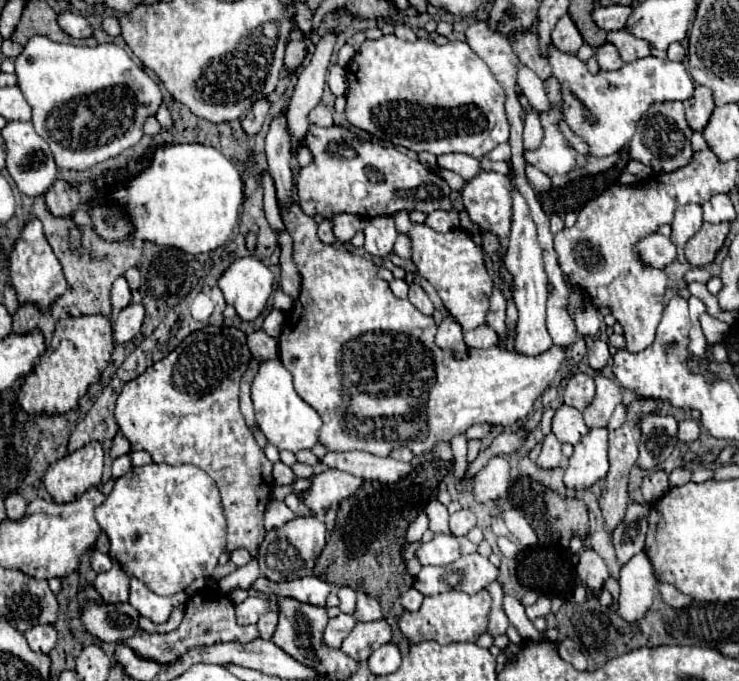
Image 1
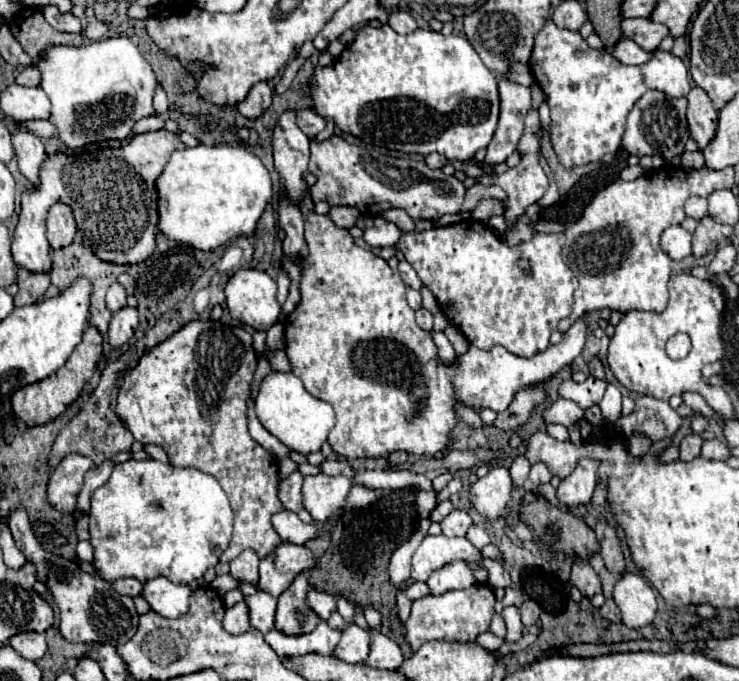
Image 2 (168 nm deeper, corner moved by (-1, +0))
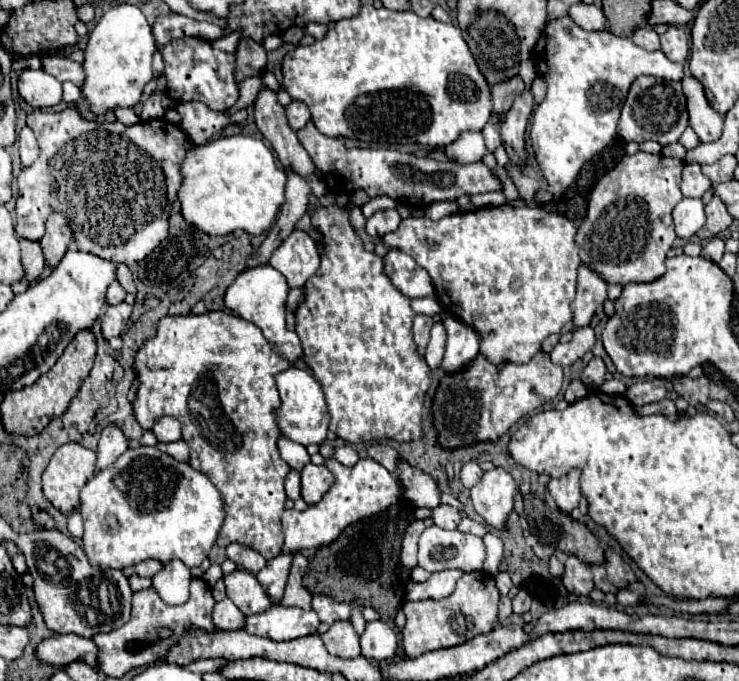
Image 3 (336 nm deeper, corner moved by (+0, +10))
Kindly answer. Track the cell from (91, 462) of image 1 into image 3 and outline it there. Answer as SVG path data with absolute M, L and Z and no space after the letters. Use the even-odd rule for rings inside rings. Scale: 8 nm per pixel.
M76 442L60 446L42 474L44 496L62 514L80 506L80 488L94 476L96 454Z

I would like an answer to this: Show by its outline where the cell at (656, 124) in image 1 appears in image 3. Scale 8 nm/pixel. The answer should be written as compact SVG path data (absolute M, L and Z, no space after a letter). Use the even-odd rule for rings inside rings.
M638 76L628 92L628 98L622 106L622 116L618 122L618 134L626 142L646 142L654 140L662 146L678 142L682 132L688 126L688 112L686 112L686 98L682 92L680 82L660 80L654 76Z

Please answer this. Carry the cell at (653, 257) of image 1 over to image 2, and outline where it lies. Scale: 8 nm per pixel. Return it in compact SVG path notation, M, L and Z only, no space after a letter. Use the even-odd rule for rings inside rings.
M681 224L669 226L661 236L661 248L673 260L683 260L691 254L691 232L685 230Z

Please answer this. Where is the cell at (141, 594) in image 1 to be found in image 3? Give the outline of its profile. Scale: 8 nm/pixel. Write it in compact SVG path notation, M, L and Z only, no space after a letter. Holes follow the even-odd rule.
M170 560L152 578L152 588L156 588L158 596L166 604L180 606L180 604L188 602L190 580L192 580L190 570L180 560Z

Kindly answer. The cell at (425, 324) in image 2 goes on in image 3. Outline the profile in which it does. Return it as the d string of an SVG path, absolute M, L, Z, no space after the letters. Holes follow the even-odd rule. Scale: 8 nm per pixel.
M416 314L414 318L414 342L418 346L418 352L422 354L428 340L430 340L430 328L432 328L432 318L424 316L424 314Z

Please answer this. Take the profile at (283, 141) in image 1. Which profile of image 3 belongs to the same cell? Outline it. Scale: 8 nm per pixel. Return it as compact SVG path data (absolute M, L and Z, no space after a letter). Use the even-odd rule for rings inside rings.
M294 230L274 250L268 264L286 278L290 288L302 288L304 282L318 270L320 254L310 234L304 230Z

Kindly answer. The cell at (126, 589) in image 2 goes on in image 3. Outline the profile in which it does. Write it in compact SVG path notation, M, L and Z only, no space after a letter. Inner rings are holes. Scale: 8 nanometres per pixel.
M144 560L144 562L140 562L140 564L126 566L122 572L124 572L126 578L132 576L132 574L138 574L138 576L144 576L144 578L152 578L160 568L162 568L160 562L156 562L156 560Z

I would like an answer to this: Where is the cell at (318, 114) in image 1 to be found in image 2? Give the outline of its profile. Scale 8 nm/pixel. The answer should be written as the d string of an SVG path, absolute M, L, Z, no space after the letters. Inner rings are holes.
M299 110L297 114L297 126L309 136L309 138L313 138L313 136L317 136L323 128L325 128L325 120L321 118L321 116L317 116L313 110Z

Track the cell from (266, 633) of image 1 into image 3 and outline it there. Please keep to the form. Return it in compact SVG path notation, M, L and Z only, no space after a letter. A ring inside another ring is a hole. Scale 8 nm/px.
M236 570L232 574L224 574L226 594L228 598L246 614L260 614L272 608L274 600L264 592L264 586L256 580L256 574L246 570Z

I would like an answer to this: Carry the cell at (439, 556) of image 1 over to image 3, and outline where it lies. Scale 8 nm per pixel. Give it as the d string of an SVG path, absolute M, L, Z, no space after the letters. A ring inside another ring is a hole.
M430 526L418 540L418 566L428 572L440 572L448 568L474 572L482 570L484 560L484 542L474 534Z

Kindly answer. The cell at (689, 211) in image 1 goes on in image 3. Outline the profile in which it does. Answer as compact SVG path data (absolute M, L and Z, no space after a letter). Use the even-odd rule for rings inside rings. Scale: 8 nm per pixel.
M686 164L682 176L682 194L688 198L702 198L710 190L710 180L700 172L700 164Z

